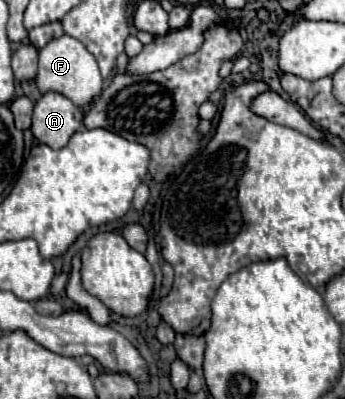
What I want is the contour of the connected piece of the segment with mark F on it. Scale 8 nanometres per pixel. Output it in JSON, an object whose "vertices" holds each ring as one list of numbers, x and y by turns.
{"vertices":[[60,36,56,40,50,40,40,50,36,86,40,92,60,92,62,96,68,96,76,106,86,106,96,96,100,96,100,92,104,88,104,80,100,76,96,58,76,38]]}

